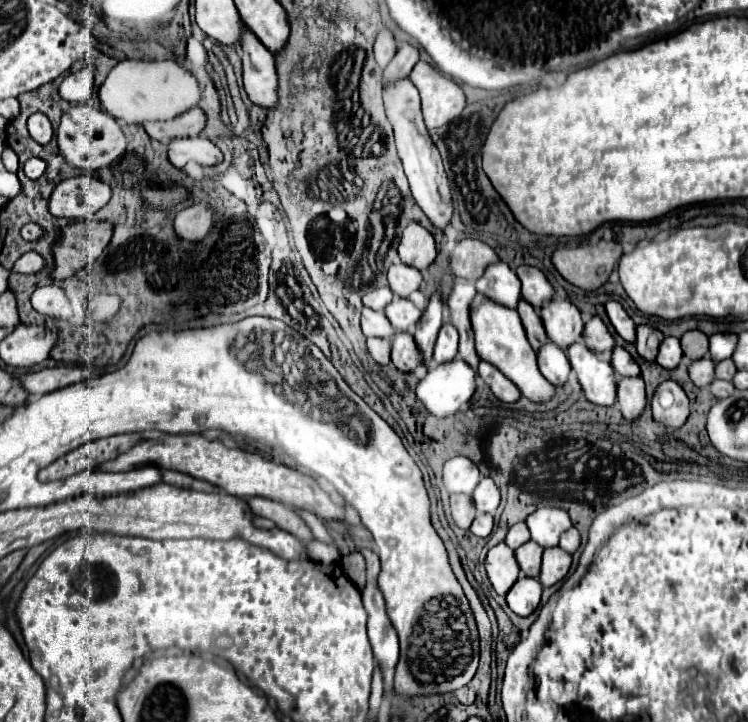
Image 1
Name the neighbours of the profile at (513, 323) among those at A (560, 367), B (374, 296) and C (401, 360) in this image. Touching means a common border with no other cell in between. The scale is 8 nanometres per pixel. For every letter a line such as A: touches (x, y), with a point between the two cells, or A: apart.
A: touches (541, 372)
B: apart
C: apart

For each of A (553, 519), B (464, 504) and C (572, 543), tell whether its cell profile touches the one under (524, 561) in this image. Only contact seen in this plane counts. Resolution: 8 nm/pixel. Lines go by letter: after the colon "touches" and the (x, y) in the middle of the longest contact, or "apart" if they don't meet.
A: touches (537, 543)
B: apart
C: apart

